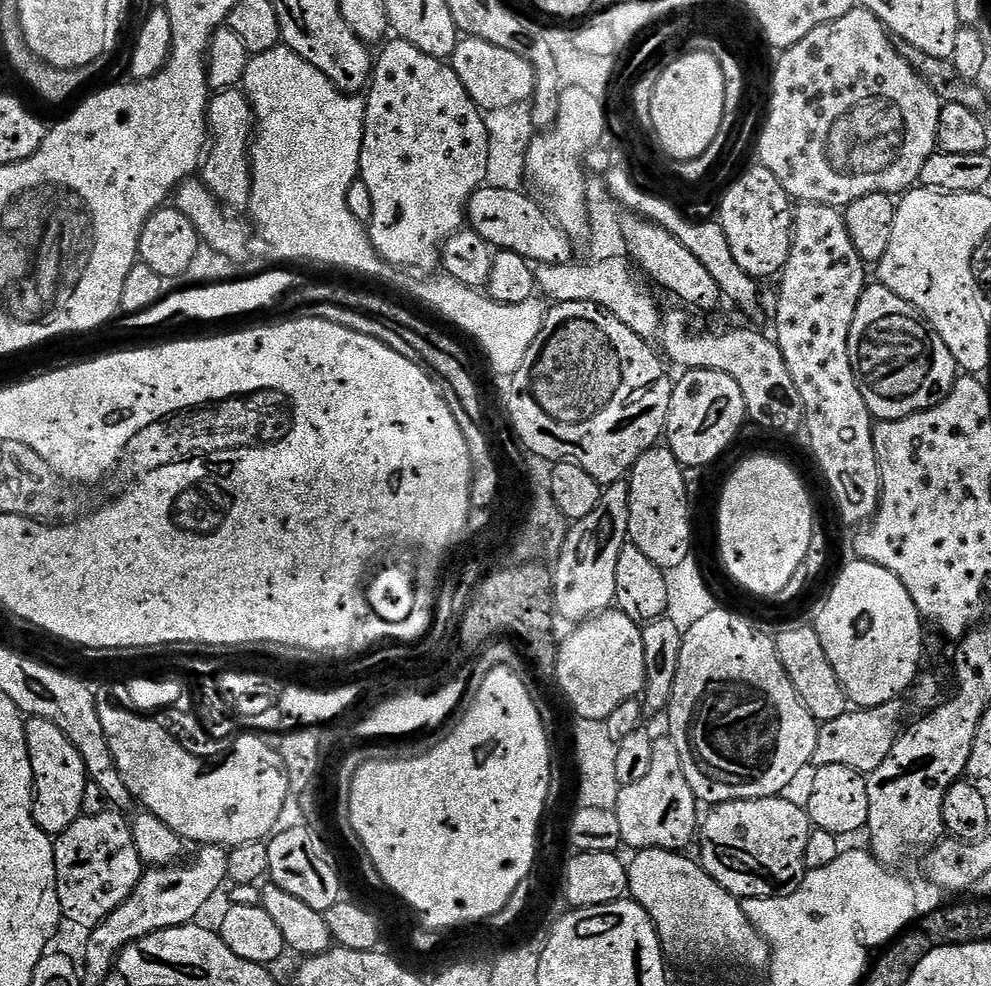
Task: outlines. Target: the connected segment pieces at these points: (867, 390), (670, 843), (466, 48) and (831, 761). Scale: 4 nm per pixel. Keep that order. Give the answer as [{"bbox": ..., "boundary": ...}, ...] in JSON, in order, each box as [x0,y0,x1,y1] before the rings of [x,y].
[{"bbox":[848,282,958,421],"boundary":[[[879,282],[869,283],[862,298],[858,298],[858,310],[854,310],[854,322],[850,326],[848,353],[856,381],[862,390],[862,398],[866,398],[866,406],[877,421],[901,420],[941,404],[958,379],[956,360],[946,342],[942,342],[942,338],[938,338],[938,334],[917,315],[916,308],[910,306],[906,298],[898,298],[894,290]]]},{"bbox":[614,735,698,852],"boundary":[[[657,735],[654,750],[650,754],[650,771],[642,777],[642,782],[625,784],[618,794],[614,809],[618,826],[622,829],[622,844],[626,849],[665,848],[680,852],[698,836],[698,801],[690,782],[686,782],[686,770],[682,770],[682,758],[678,746],[674,746],[671,736]]]},{"bbox":[450,38,536,113],"boundary":[[[482,38],[461,39],[450,63],[454,74],[458,74],[458,82],[466,86],[466,94],[470,94],[477,108],[485,113],[531,101],[536,89],[534,66],[530,66],[526,58],[518,58],[518,54],[510,54],[510,50],[502,50],[502,46],[494,46]]]},{"bbox":[812,702,904,774],"boundary":[[[900,702],[883,704],[877,708],[849,710],[842,718],[830,718],[820,724],[818,746],[814,746],[812,764],[822,766],[850,766],[850,770],[865,774],[878,770],[886,762],[894,742],[900,736],[904,720],[904,708]]]}]

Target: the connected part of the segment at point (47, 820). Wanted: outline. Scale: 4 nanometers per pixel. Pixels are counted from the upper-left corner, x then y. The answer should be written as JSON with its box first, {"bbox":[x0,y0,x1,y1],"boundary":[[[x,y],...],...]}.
{"bbox":[25,716,88,838],"boundary":[[[33,716],[25,719],[26,746],[30,754],[32,767],[32,783],[35,796],[32,802],[34,822],[49,836],[55,838],[76,821],[82,814],[82,798],[88,785],[88,771],[82,762],[82,754],[74,750],[74,742],[54,726],[54,722],[46,722],[46,718]]]}

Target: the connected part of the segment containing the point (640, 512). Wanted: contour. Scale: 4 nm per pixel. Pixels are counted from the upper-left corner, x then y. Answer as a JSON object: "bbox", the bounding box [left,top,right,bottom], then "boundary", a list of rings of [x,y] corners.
{"bbox":[628,446,692,570],"boundary":[[[666,446],[646,450],[636,459],[628,480],[630,526],[628,538],[654,566],[671,570],[692,556],[692,520],[688,517],[690,497],[684,485],[684,468]]]}

